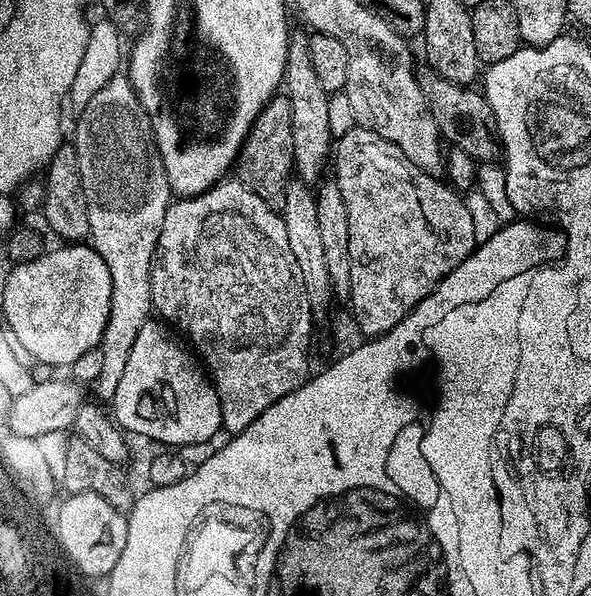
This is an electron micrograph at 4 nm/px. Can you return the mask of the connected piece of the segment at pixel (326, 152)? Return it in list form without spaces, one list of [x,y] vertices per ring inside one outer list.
[[[296,31],[291,33],[282,88],[290,102],[290,122],[294,130],[294,158],[292,159],[294,172],[305,184],[312,186],[325,175],[324,167],[327,164],[329,167],[334,137],[330,130],[327,105],[330,93],[324,89],[322,82],[318,82],[318,77],[314,75],[314,66],[310,66],[310,46],[305,33]]]

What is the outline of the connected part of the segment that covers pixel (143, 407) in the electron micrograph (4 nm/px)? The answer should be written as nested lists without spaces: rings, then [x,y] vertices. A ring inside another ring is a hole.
[[[160,322],[146,323],[138,330],[126,370],[122,370],[122,378],[110,401],[111,415],[125,433],[145,435],[165,446],[216,440],[216,432],[221,431],[216,389],[197,357],[179,339],[171,340],[167,331]]]

